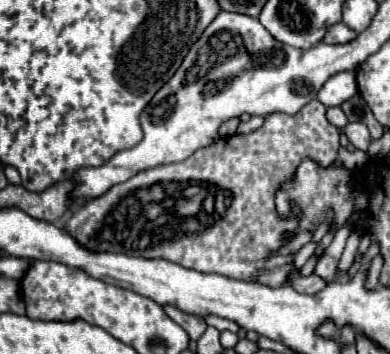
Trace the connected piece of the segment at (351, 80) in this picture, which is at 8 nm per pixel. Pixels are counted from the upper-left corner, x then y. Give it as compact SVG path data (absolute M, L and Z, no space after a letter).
M345 70L333 74L319 90L317 100L323 102L325 106L341 106L341 102L349 100L357 92L357 80L355 72Z

